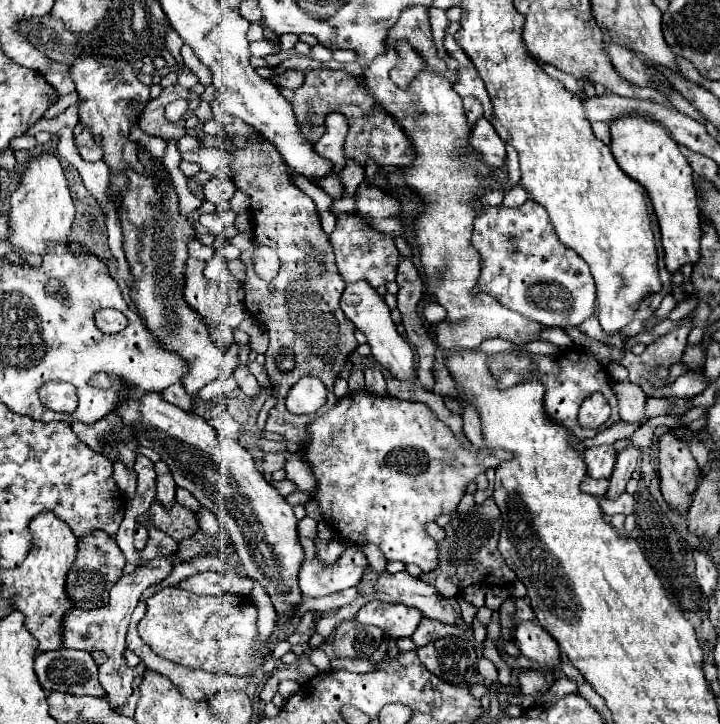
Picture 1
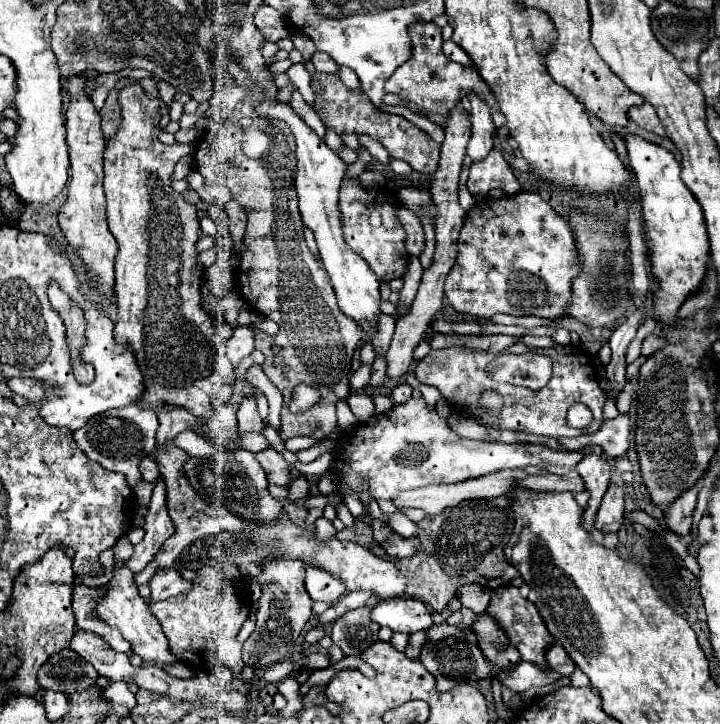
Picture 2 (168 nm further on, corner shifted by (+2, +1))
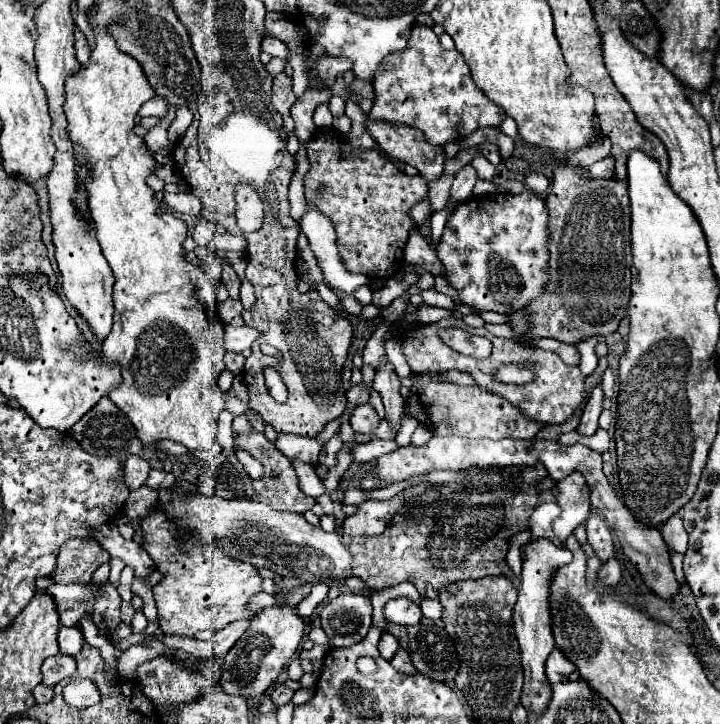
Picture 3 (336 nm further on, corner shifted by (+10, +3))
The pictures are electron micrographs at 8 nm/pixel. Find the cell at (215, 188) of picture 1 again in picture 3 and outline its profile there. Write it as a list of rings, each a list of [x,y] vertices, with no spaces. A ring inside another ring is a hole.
[[[179,192],[179,194],[165,194],[163,202],[171,210],[175,210],[179,214],[187,214],[187,216],[199,216],[201,210],[203,210],[201,200],[195,198],[191,192],[189,194],[183,194],[183,192]]]

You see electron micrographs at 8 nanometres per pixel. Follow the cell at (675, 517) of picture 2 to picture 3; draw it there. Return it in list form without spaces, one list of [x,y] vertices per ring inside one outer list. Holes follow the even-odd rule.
[[[679,512],[675,516],[671,516],[665,522],[665,526],[661,526],[659,530],[661,530],[663,540],[665,540],[665,544],[669,546],[671,552],[685,554],[685,550],[687,550],[687,534],[685,534],[685,528],[683,528],[681,514]]]

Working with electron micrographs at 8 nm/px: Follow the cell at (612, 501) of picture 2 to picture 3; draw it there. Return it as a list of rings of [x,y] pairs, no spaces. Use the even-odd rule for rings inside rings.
[[[593,514],[585,526],[587,526],[587,542],[595,550],[595,556],[601,560],[601,564],[605,564],[615,556],[611,530],[607,528],[605,520],[599,514]]]

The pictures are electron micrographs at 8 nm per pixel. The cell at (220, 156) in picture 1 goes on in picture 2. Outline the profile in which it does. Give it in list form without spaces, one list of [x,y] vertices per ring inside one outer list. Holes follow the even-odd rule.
[[[127,84],[119,92],[119,102],[123,124],[107,142],[103,180],[107,222],[119,244],[115,258],[115,292],[119,306],[115,336],[135,350],[145,376],[145,394],[139,406],[153,408],[155,402],[177,404],[201,420],[213,414],[213,424],[203,424],[203,428],[219,448],[225,448],[237,430],[235,410],[215,412],[211,400],[219,388],[233,378],[225,344],[233,329],[220,312],[215,318],[209,318],[203,310],[199,294],[207,279],[204,271],[195,266],[195,242],[199,234],[197,208],[171,188],[175,164],[183,156],[193,156],[197,146],[165,146],[157,140],[157,110],[161,100],[149,100],[139,84]]]

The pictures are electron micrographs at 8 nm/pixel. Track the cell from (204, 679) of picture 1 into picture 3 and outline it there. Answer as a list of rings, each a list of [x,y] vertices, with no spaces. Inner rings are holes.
[[[51,584],[47,590],[57,602],[57,614],[63,626],[77,626],[87,612],[93,614],[93,622],[103,636],[109,636],[119,626],[121,596],[113,584]]]

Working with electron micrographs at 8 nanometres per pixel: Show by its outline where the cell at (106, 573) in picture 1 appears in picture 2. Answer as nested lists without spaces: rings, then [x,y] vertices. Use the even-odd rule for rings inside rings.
[[[115,560],[113,562],[111,580],[103,586],[103,596],[97,602],[97,618],[103,620],[105,624],[117,628],[121,632],[121,636],[133,646],[133,652],[139,654],[141,658],[153,660],[157,666],[163,666],[163,664],[169,664],[169,662],[177,660],[169,652],[165,634],[161,632],[161,624],[157,624],[155,616],[149,612],[147,602],[139,596],[137,586],[133,582],[133,572],[129,572],[129,568],[125,566],[123,560]]]

